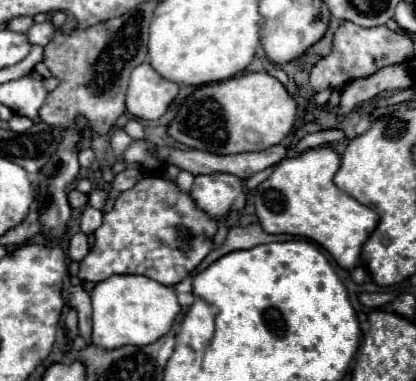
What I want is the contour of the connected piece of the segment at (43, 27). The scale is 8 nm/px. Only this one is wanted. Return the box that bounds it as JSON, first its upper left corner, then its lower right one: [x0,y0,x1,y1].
[28,22,56,46]

